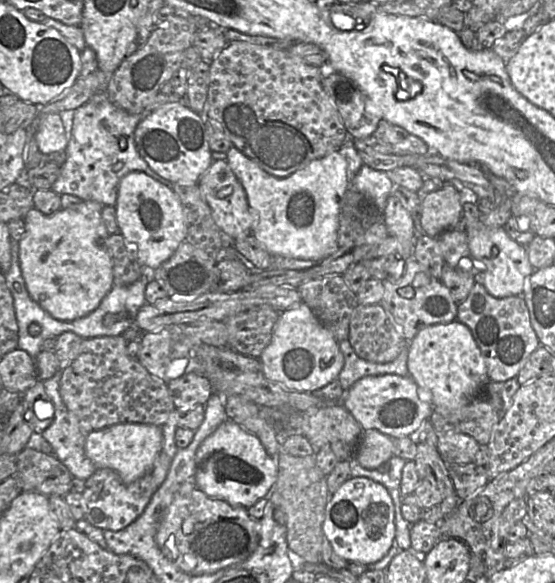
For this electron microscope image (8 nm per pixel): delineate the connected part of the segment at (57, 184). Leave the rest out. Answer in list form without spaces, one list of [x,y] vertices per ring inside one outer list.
[[[98,92],[92,98],[74,110],[71,136],[66,147],[67,159],[60,168],[60,174],[52,185],[51,189],[58,194],[71,194],[80,197],[84,201],[94,200],[104,206],[115,207],[118,196],[118,186],[120,180],[128,173],[140,171],[152,177],[156,181],[174,188],[168,182],[169,180],[159,176],[147,164],[147,162],[139,154],[134,132],[140,121],[147,117],[152,111],[143,110],[137,114],[130,114],[127,111],[113,104],[107,92]]]

